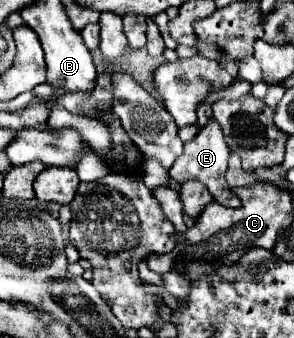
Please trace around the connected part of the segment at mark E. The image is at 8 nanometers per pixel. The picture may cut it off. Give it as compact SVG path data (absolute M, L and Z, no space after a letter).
M211 119L205 127L199 127L195 139L187 141L185 143L185 151L183 155L173 163L173 167L169 169L169 175L177 181L177 183L183 183L183 181L189 181L189 179L197 179L201 181L209 193L213 195L213 199L225 207L239 207L239 199L235 199L235 195L231 193L231 187L227 185L225 181L225 171L227 171L227 159L229 159L229 147L223 139L223 133L221 133L221 127L215 119Z

